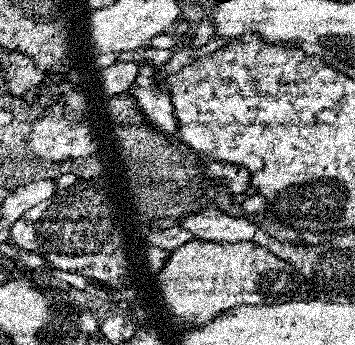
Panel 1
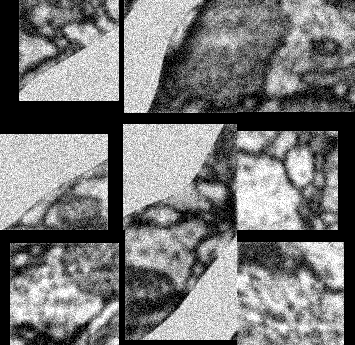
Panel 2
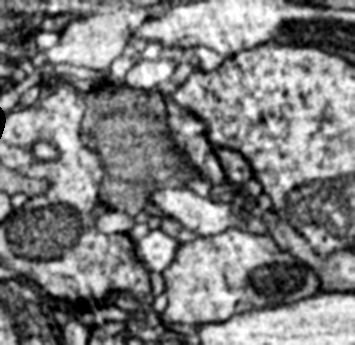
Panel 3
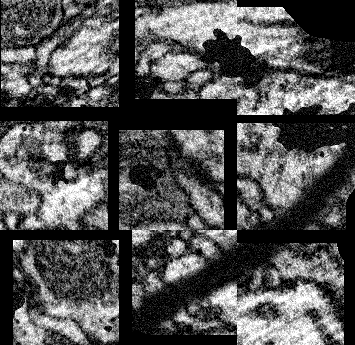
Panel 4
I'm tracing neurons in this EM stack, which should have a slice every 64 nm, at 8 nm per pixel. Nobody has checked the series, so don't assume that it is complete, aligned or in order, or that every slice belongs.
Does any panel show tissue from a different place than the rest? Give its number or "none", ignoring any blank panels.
none

